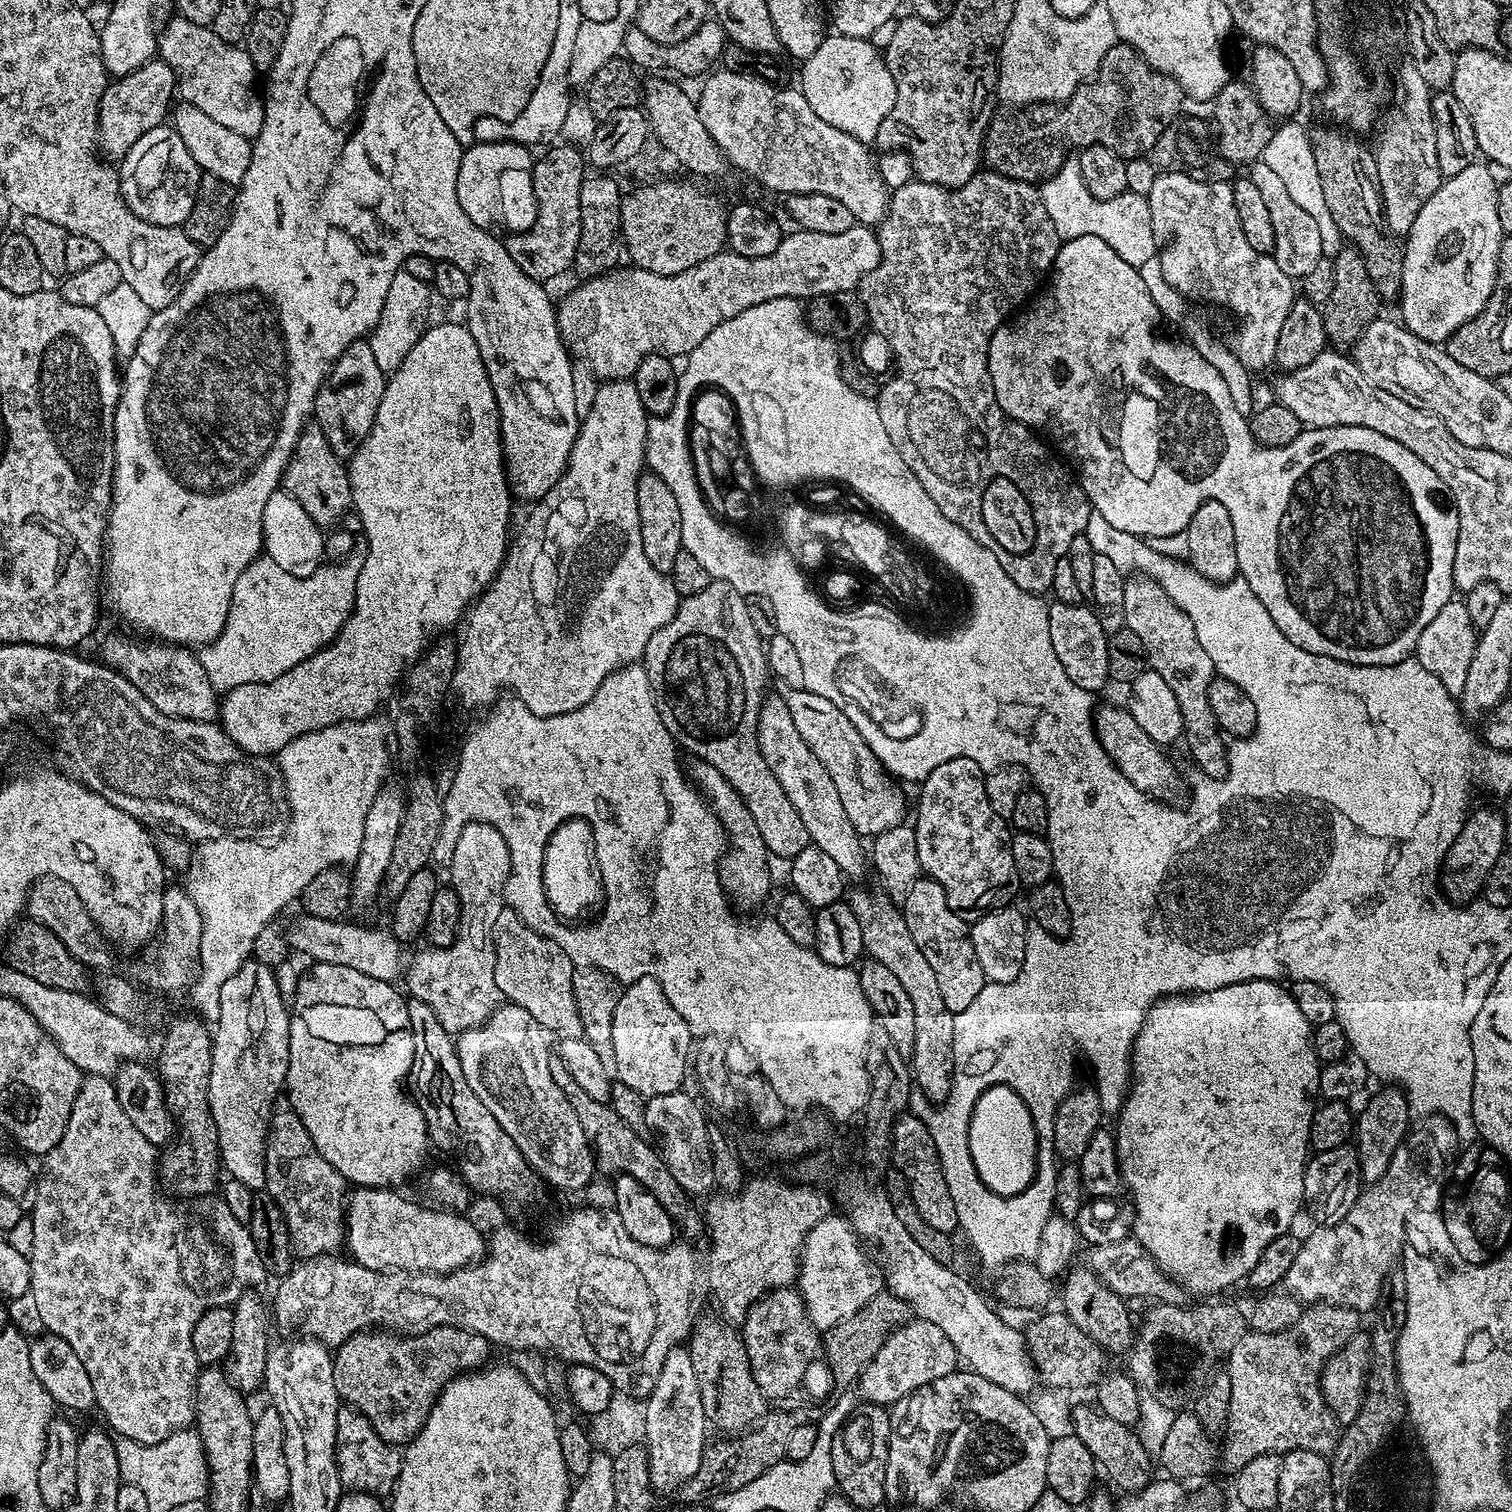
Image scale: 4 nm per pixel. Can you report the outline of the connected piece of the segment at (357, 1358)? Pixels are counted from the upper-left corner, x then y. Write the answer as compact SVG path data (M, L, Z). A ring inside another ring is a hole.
M441 1327L420 1335L400 1335L391 1330L361 1331L335 1349L332 1357L334 1390L347 1407L356 1408L366 1417L385 1442L407 1446L424 1429L426 1418L445 1386L461 1374L485 1367L489 1363L488 1350L490 1343L486 1337L458 1328Z

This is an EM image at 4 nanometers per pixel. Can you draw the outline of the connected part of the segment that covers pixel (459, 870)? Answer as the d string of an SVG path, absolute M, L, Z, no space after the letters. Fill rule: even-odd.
M467 824L466 827L459 829L456 832L456 841L452 847L452 858L450 861L452 867L452 880L450 880L451 887L457 890L465 890L468 888L468 896L466 892L466 899L460 906L460 929L456 935L456 941L449 946L449 948L433 948L431 946L425 947L425 952L420 952L416 957L411 957L410 963L406 968L406 980L408 976L408 992L407 995L413 1000L421 1000L426 1002L426 1006L430 1006L430 1010L434 1010L434 1014L438 1014L438 1022L442 1022L442 1026L447 1032L459 1034L462 1032L469 1032L472 1028L479 1028L502 1003L502 997L498 990L498 982L494 982L494 922L498 922L498 914L506 907L504 899L504 887L508 881L510 874L510 850L506 850L506 838L502 838L502 834L498 834L498 830L489 824Z

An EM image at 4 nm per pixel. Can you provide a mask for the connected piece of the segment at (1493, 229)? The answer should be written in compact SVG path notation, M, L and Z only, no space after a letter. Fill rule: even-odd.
M1477 162L1466 166L1462 174L1447 177L1440 189L1432 195L1430 202L1418 210L1418 218L1414 218L1412 228L1402 244L1404 261L1398 305L1399 319L1419 340L1443 345L1462 325L1470 322L1488 305L1490 294L1496 287L1500 241L1506 235L1498 222L1497 187L1493 178L1490 178L1486 163Z

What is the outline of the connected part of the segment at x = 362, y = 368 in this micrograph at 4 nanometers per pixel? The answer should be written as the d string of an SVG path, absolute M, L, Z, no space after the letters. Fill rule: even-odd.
M367 339L355 340L334 361L328 377L320 385L312 411L315 427L322 430L336 456L351 458L367 438L382 402L385 383L386 374L375 362Z

